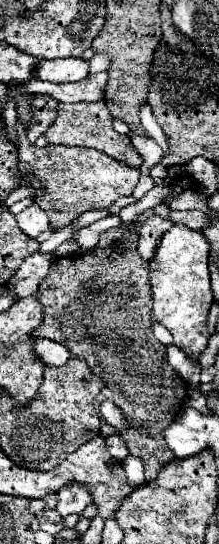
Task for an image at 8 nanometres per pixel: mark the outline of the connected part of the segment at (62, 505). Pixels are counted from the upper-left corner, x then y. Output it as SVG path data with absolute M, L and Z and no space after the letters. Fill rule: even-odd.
M68 485L64 489L58 491L58 505L56 511L66 517L70 513L82 513L86 509L86 505L90 505L90 493L84 487L76 487L76 485Z

